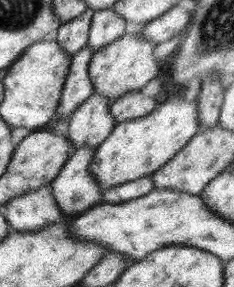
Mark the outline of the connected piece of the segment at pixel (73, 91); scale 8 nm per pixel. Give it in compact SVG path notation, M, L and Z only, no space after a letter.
M89 46L82 47L77 54L71 56L68 77L62 90L62 99L58 106L58 118L70 118L74 111L92 96L94 86L88 72L88 65L94 60L96 52Z

